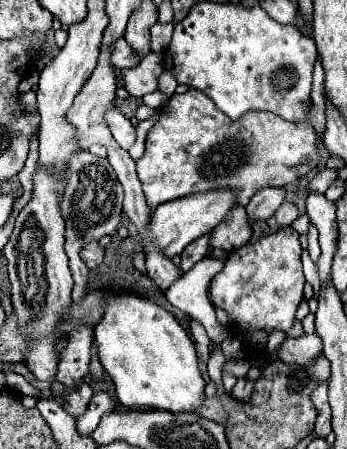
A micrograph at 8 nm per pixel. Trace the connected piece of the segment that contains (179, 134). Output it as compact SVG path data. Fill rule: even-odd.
M189 89L189 91L183 93L183 95L173 95L173 97L169 99L169 103L163 107L163 111L161 111L159 119L155 121L155 125L151 127L151 131L147 133L147 149L145 149L145 155L137 161L137 173L139 173L139 179L141 179L141 183L143 183L143 193L145 193L145 197L147 197L147 205L149 205L151 209L155 209L155 207L161 205L161 203L167 203L167 201L173 201L173 199L179 199L179 197L185 197L185 195L191 195L191 193L207 193L207 191L221 191L221 189L235 191L237 203L239 203L239 205L247 205L249 199L253 197L253 193L259 191L259 189L263 189L263 187L281 187L281 185L285 185L285 183L289 185L289 183L295 183L295 181L303 179L307 173L311 173L311 171L319 165L319 143L321 143L321 139L319 139L317 131L313 131L313 125L311 125L311 119L309 119L311 107L313 107L313 105L309 105L307 117L305 117L299 125L295 125L295 123L291 123L291 121L283 121L283 119L281 119L279 115L275 115L275 113L255 111L255 109L253 109L253 111L247 111L239 121L231 121L225 113L217 111L215 105L213 105L213 101L211 101L205 93L201 93L201 91Z

